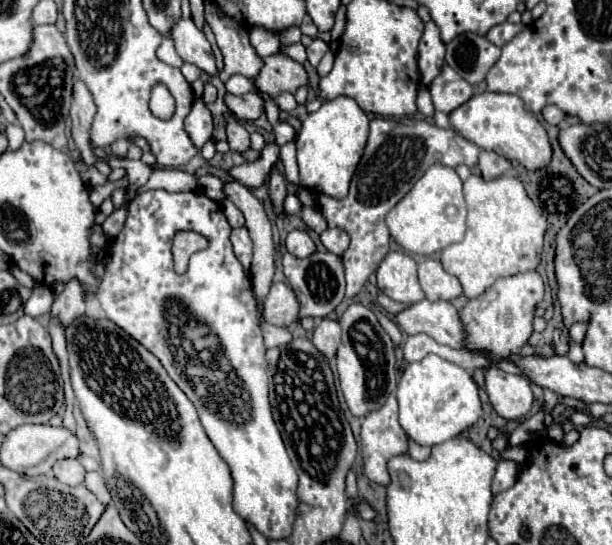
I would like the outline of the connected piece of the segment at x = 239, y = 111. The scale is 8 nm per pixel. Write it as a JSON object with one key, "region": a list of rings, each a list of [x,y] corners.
{"region":[[[226,93],[224,95],[224,105],[240,121],[258,119],[264,113],[264,101],[256,93],[244,93],[244,95]]]}

